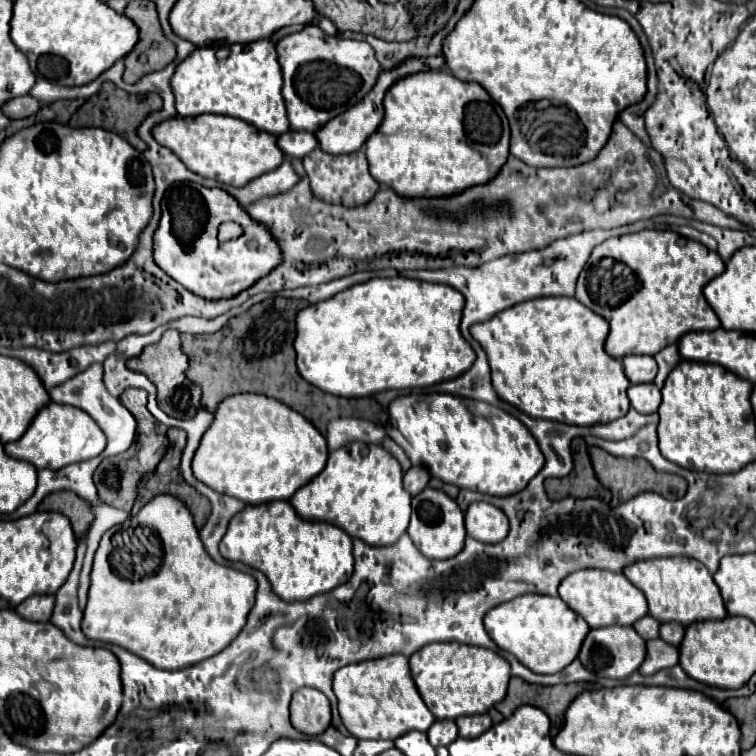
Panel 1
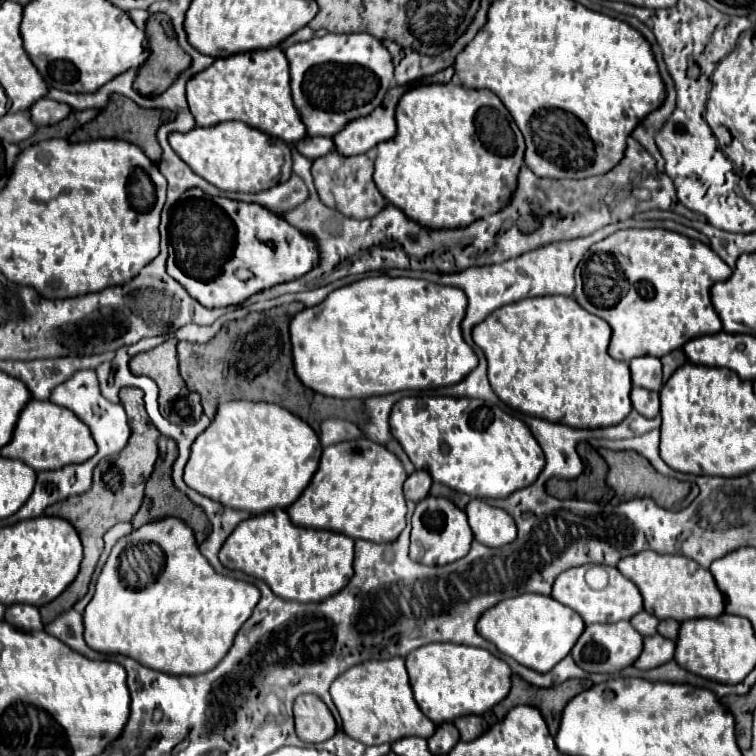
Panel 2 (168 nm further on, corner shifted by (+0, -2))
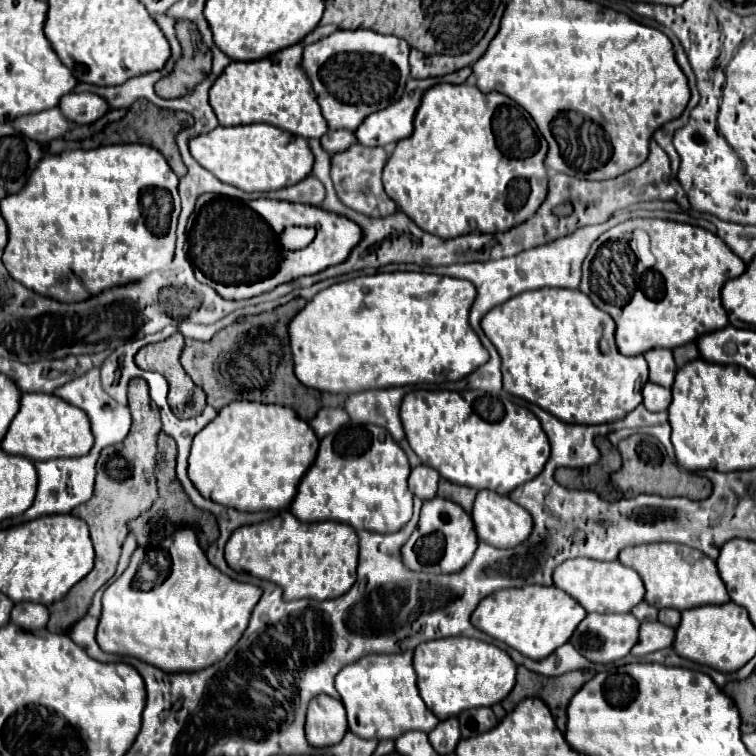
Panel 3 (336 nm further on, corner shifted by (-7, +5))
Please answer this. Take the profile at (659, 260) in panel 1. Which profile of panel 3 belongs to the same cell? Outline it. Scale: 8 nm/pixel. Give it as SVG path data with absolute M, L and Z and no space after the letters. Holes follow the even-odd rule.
M628 219L628 221L624 221L624 223L620 223L620 225L612 227L612 229L608 229L606 233L602 233L602 235L592 243L590 253L588 253L588 257L584 259L584 265L582 265L580 291L586 293L586 295L590 297L590 301L592 301L600 311L610 313L610 317L612 317L614 323L616 323L616 345L618 345L618 351L620 351L622 355L632 357L632 355L642 355L642 353L646 353L648 349L654 349L654 347L674 349L674 347L680 347L680 345L684 345L684 343L690 343L690 341L702 337L704 333L712 333L712 331L716 331L716 329L724 329L724 327L728 325L728 315L726 315L726 311L724 311L724 307L722 307L722 303L720 303L720 289L722 289L722 285L724 285L728 279L740 277L740 275L744 273L744 269L746 269L746 263L744 263L738 255L734 255L734 253L728 249L728 245L726 245L718 235L714 235L714 233L710 233L710 231L706 231L706 229L702 229L702 227L694 227L694 225L678 223L678 221L664 221L664 219ZM638 227L644 229L644 231L650 235L650 241L652 241L652 253L654 253L654 257L656 257L656 265L650 267L650 269L644 269L644 265L640 263L640 259L636 257L636 251L634 251L634 241L632 241L634 235L632 235L632 231L638 229Z

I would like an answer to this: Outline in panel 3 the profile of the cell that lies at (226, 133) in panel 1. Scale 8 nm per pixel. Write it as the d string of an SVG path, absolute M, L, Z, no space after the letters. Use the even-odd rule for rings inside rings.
M256 123L246 127L218 127L190 141L192 157L222 183L242 191L276 191L300 183L312 173L314 155L304 137L290 135L278 127Z

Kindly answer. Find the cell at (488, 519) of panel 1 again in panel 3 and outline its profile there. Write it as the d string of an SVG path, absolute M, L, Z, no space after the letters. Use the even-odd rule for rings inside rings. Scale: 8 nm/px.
M478 491L476 501L474 501L474 511L472 511L472 521L474 521L474 529L478 533L478 537L492 545L492 547L500 547L500 549L510 549L516 547L520 543L524 543L530 533L532 533L532 515L520 507L518 503L514 503L510 497L494 493L494 491Z

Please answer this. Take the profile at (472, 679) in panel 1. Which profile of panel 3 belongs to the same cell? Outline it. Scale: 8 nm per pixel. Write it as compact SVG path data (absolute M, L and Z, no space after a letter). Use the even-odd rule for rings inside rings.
M468 637L420 643L414 651L414 671L418 675L420 697L440 721L458 717L466 709L500 703L512 691L516 681L516 663L506 651Z

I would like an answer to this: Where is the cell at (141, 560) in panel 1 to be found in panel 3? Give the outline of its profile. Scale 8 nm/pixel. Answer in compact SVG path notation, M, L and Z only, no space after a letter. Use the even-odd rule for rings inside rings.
M180 529L156 547L138 547L134 551L128 569L104 591L96 641L106 653L130 655L168 673L198 671L220 661L238 643L260 595L260 587L252 583L238 583L212 567L204 551L198 547L194 531Z

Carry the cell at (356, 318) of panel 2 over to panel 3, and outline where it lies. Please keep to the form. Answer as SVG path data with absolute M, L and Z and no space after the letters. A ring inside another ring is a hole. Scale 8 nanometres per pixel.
M412 271L334 283L288 325L294 373L306 387L328 393L460 381L488 361L488 351L468 323L474 297L470 281Z

